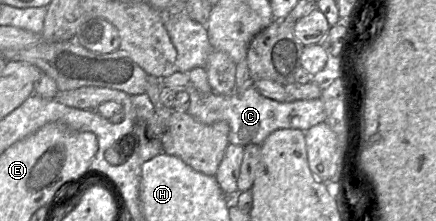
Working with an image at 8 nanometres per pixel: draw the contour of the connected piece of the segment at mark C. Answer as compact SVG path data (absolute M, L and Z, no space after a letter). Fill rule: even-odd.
M250 76L250 85L244 91L221 95L214 91L208 94L200 93L192 84L189 84L190 104L187 113L200 123L210 125L218 121L226 121L230 131L229 143L245 147L248 144L261 145L263 141L278 129L300 129L307 131L309 128L325 122L326 112L321 98L309 100L292 100L278 102L264 97L253 87Z

